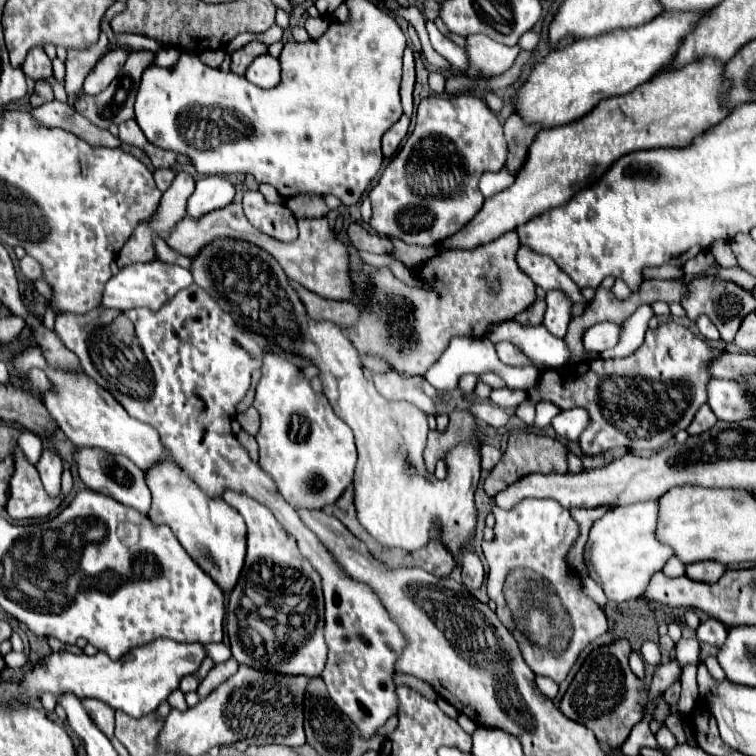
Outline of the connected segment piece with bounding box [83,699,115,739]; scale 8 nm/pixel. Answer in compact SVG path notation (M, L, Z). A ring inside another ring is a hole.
M83 699L83 707L87 709L87 713L95 721L95 725L111 739L113 727L115 727L115 711L111 707L107 707L107 703L99 703L99 699Z

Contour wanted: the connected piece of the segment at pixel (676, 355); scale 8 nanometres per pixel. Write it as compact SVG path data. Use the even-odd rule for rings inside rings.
M675 321L649 329L645 343L623 359L591 359L563 365L561 369L541 371L539 383L527 391L533 403L549 401L559 409L583 407L589 413L589 425L579 437L587 455L597 455L613 447L659 451L673 435L685 429L695 411L707 401L707 383L711 381L711 359L719 355L703 339Z

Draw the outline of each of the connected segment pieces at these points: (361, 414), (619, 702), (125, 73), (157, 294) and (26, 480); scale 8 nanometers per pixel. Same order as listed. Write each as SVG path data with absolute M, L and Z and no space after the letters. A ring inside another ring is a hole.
M213 241L193 259L191 273L195 283L219 301L225 311L233 313L245 331L269 337L275 345L311 359L321 369L321 381L333 411L355 435L359 455L353 481L355 507L371 537L385 547L415 551L429 543L431 525L439 523L443 545L457 557L475 533L477 509L473 493L479 481L479 449L473 443L455 445L445 455L447 479L439 481L429 475L423 465L423 441L429 431L427 415L407 401L391 403L377 393L343 329L329 321L313 321L307 315L283 269L267 251L247 241Z
M625 639L593 649L575 679L571 681L559 705L563 715L577 723L583 723L595 733L599 743L607 743L611 749L617 749L625 743L633 725L643 719L647 703L647 691L643 691L643 683L629 669L629 653L631 647Z
M133 51L119 75L111 81L111 85L99 95L83 95L87 107L81 111L91 123L101 129L109 129L109 125L119 125L127 119L133 119L133 103L137 95L137 87L141 81L141 73L151 65L151 51Z
M163 261L129 265L129 267L123 267L117 275L113 275L107 281L103 289L101 305L107 309L117 309L117 311L129 311L135 307L147 307L147 309L157 311L167 299L171 299L177 291L189 287L191 283L193 283L191 273L179 265L169 265Z
M15 449L15 473L9 483L7 515L11 519L47 517L63 503L63 497L49 499L45 493L37 469L23 457L21 449Z

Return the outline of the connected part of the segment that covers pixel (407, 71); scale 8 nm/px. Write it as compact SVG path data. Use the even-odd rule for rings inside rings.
M407 47L403 55L403 79L401 79L401 103L403 113L411 117L413 109L413 85L415 85L415 63L413 63L413 51Z

